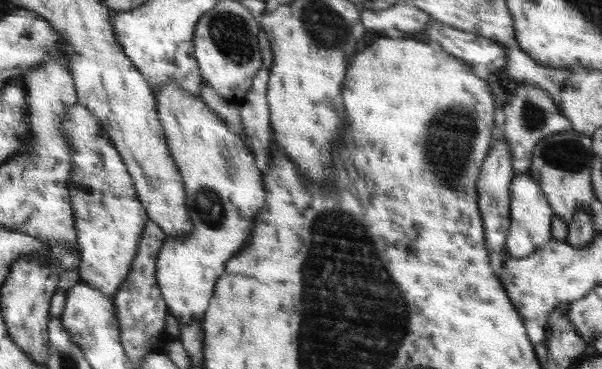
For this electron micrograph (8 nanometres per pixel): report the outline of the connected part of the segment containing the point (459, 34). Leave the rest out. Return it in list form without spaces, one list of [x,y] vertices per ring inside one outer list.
[[[432,17],[430,28],[422,38],[430,40],[442,50],[450,52],[466,63],[481,70],[498,70],[506,64],[506,47],[498,41],[480,36],[474,32],[454,28]]]

